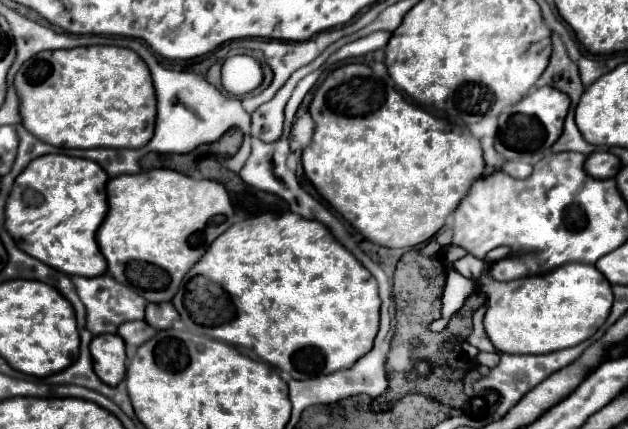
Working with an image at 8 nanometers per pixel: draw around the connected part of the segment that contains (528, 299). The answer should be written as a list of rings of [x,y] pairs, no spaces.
[[[485,261],[485,270],[480,276],[480,286],[488,296],[488,310],[484,316],[484,328],[494,348],[502,354],[550,354],[564,348],[572,348],[588,340],[608,318],[612,308],[610,282],[590,264],[566,264],[558,270],[540,276],[526,276],[512,282],[496,282],[490,276],[492,262]]]

